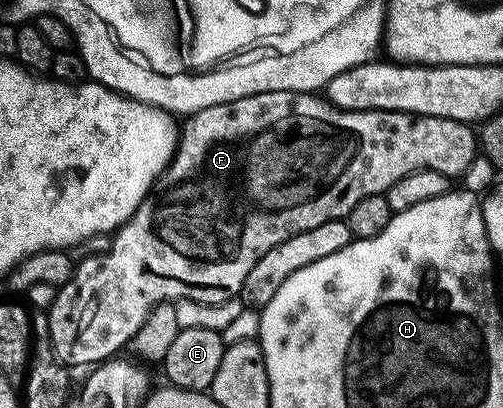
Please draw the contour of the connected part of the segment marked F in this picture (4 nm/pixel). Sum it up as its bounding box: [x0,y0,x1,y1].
[50,92,480,366]

